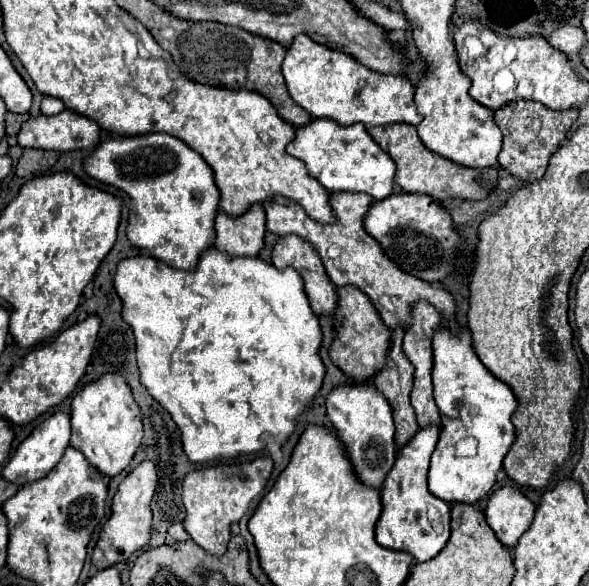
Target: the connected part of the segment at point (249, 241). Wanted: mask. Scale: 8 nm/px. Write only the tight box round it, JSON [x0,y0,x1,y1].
[214,205,266,257]

